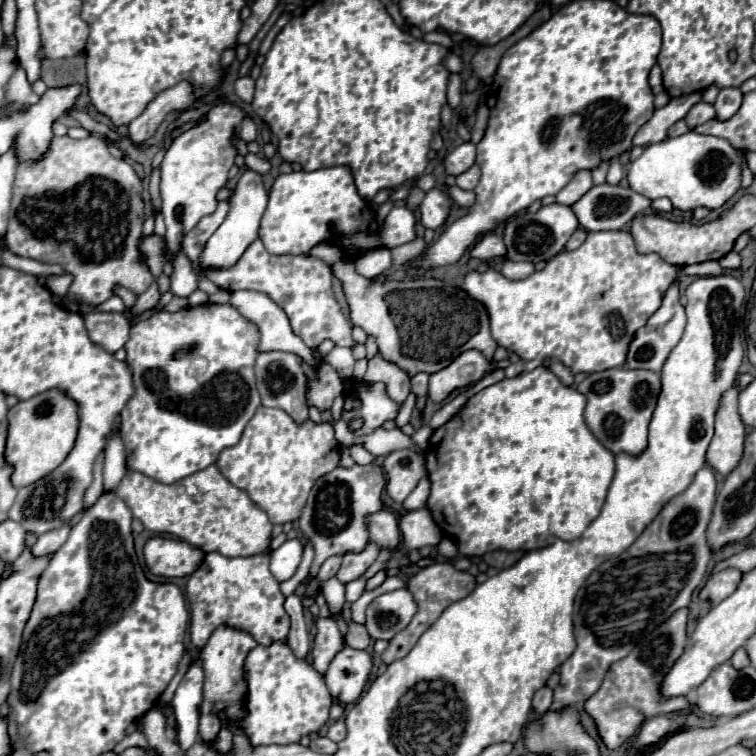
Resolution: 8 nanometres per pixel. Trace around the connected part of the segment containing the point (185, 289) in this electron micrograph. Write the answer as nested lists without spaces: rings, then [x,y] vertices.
[[[172,270],[170,276],[170,292],[174,296],[186,298],[198,288],[198,274],[194,270]]]

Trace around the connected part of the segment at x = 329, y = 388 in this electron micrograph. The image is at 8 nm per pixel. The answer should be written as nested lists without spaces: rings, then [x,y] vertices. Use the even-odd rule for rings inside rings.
[[[320,364],[316,370],[316,378],[310,378],[306,388],[306,400],[310,406],[318,406],[320,410],[326,410],[332,406],[334,398],[338,394],[344,394],[344,384],[334,372],[332,366]]]

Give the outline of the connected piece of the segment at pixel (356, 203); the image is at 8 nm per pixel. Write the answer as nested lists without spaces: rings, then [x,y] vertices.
[[[332,166],[332,168],[320,168],[320,170],[312,170],[312,172],[298,170],[298,172],[280,174],[274,180],[272,190],[268,192],[268,206],[260,220],[258,232],[260,232],[260,240],[266,246],[266,250],[276,256],[282,256],[282,254],[298,256],[298,254],[310,252],[320,242],[332,242],[334,246],[338,246],[344,252],[344,260],[356,260],[362,254],[366,254],[368,250],[396,248],[400,244],[416,240],[416,218],[408,208],[396,206],[388,212],[384,224],[378,224],[374,210],[356,192],[352,170],[348,166]]]

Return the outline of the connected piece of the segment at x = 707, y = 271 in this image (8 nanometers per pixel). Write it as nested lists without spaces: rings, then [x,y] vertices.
[[[716,260],[684,266],[682,270],[682,274],[686,276],[720,276],[720,274],[730,274],[730,272],[734,272],[734,268],[722,268]]]

